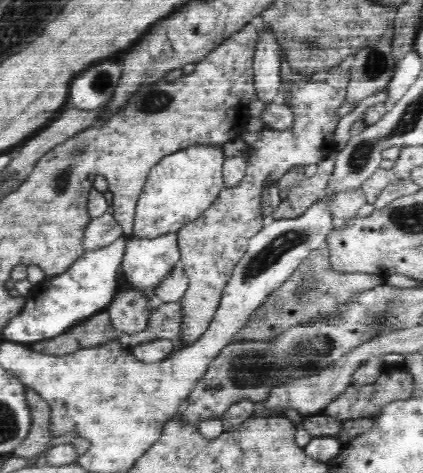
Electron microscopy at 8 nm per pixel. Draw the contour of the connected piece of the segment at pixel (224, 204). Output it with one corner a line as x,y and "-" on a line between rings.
349,69
336,77
330,77
330,79
324,79
321,75
312,75
312,79
308,79
304,87
294,87
292,89
292,124
288,128
282,129
266,127
262,131
261,138
246,151
245,175
240,183
232,188
224,188
216,201
213,201
212,205
198,219
188,222
186,226
182,226
177,231
181,255
179,265
187,272
189,279
188,289
185,291
184,297
180,299
181,325
177,337
183,339
183,343
185,343
183,347
188,347
191,343
198,341
206,333
215,317
215,311
220,305
224,288
228,285
228,280
232,277
236,264
245,254
250,238
266,224
267,219
262,215
262,208
260,208
261,196
267,187
266,183
268,181
276,183
291,167
318,164
336,149
334,129
340,120
336,116
336,112
345,102
348,82
350,82

